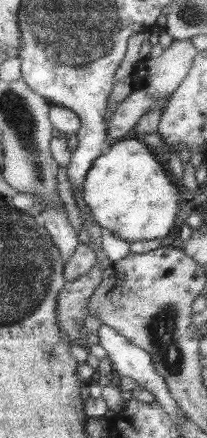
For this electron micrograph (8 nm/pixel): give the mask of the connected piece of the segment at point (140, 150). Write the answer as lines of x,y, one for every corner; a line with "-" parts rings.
141,136
113,141
95,162
83,194
99,225
131,243
169,237
181,211
181,200
186,198
182,185
177,185
167,166

